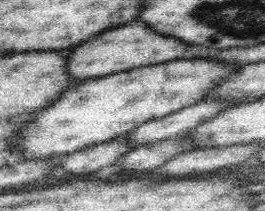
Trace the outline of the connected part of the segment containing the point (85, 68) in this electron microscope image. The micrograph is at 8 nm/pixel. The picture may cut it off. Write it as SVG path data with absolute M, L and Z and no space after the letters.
M130 23L120 29L106 31L102 35L96 35L88 43L72 46L65 53L70 53L66 57L66 70L70 78L78 81L84 79L101 78L106 75L128 71L140 66L153 66L161 63L179 60L186 55L186 51L192 51L193 43L184 42L172 36L160 35L152 31L146 23Z

